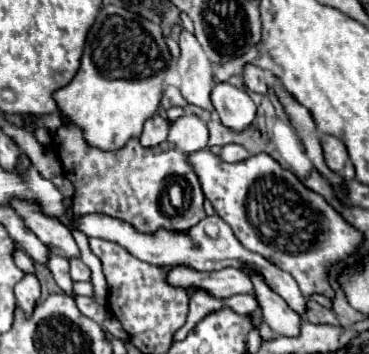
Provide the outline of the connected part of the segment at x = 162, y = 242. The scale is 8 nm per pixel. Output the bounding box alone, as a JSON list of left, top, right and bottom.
[74,215,306,317]

